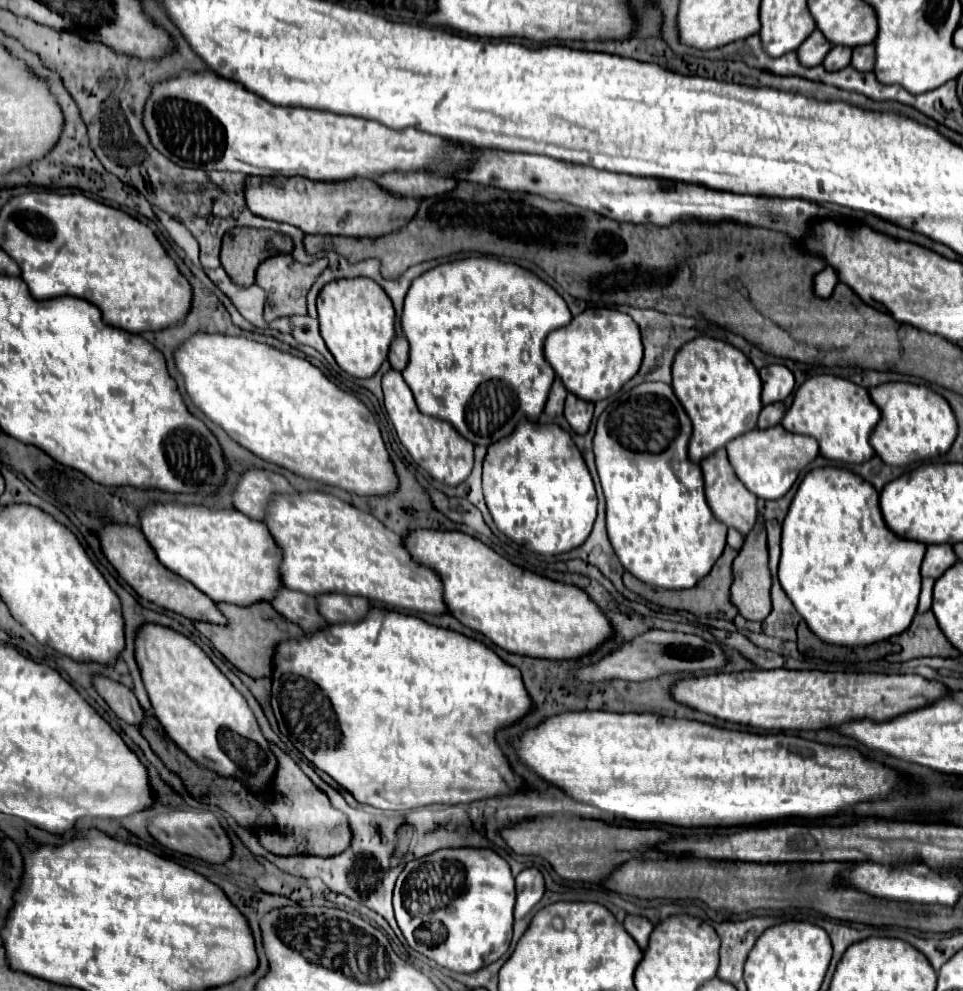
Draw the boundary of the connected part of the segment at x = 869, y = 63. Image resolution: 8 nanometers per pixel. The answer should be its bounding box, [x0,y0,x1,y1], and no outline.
[851,44,875,72]

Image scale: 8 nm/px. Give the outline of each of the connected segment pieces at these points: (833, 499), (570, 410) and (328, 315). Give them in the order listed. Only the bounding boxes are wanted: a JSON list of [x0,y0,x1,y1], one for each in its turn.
[[779,468,925,646],[565,394,593,434],[317,278,395,378]]

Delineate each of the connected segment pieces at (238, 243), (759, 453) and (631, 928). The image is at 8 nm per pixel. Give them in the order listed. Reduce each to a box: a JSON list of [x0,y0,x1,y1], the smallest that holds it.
[[221,228,293,286],[727,426,819,500],[623,916,653,950]]

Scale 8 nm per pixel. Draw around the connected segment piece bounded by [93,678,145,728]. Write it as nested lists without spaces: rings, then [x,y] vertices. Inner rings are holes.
[[[95,678],[93,684],[119,720],[133,724],[135,728],[139,728],[143,724],[145,710],[141,708],[139,700],[135,698],[135,694],[129,688],[125,688],[123,684],[111,682],[107,678]]]

